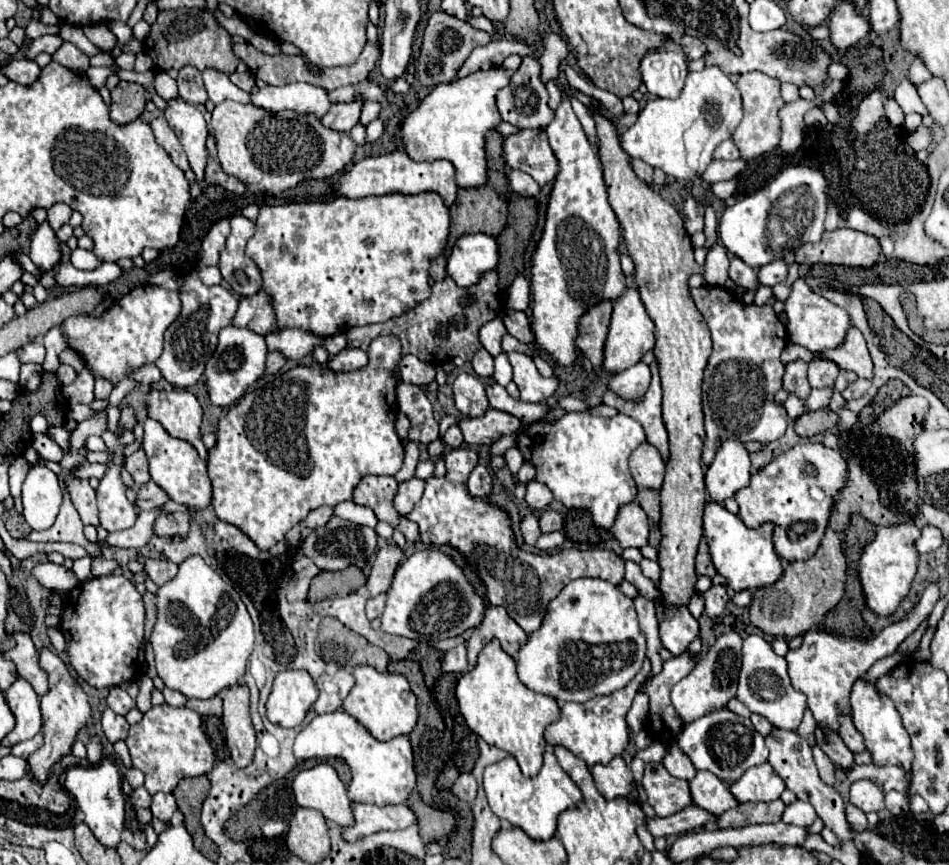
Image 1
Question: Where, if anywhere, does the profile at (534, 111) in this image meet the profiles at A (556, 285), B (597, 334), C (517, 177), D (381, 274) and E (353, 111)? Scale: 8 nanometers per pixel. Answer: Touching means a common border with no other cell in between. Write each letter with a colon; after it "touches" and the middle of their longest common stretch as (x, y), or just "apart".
A: touches (552, 121)
B: apart
C: apart
D: apart
E: apart

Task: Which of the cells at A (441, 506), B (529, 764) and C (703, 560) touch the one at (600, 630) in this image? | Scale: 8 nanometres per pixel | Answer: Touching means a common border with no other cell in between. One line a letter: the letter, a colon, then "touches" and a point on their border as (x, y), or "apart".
A: touches (561, 592)
B: touches (531, 688)
C: apart

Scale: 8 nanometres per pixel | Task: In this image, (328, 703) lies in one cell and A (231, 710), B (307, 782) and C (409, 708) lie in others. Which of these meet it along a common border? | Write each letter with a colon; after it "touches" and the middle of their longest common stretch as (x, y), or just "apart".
A: apart
B: apart
C: touches (350, 689)

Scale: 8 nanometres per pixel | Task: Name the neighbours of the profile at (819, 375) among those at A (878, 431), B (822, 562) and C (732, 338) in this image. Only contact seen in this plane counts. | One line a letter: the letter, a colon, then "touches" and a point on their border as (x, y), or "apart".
A: apart
B: apart
C: apart

